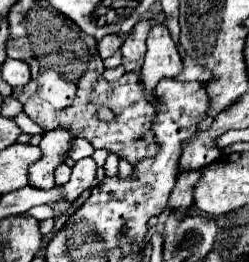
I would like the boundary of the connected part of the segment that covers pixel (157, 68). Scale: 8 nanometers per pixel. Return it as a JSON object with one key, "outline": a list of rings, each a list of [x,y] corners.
{"outline":[[[155,24],[147,34],[147,54],[141,68],[145,90],[153,92],[155,84],[161,78],[175,78],[181,70],[183,70],[183,60],[177,52],[175,42],[167,32],[167,26]]]}

